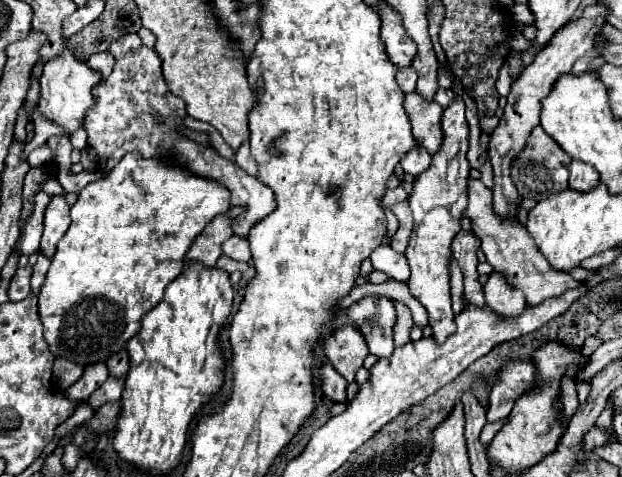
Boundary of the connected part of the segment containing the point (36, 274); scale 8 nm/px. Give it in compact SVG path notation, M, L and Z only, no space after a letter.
M38 252L38 262L32 268L32 290L34 290L34 294L38 294L38 288L42 286L42 280L46 276L46 272L48 272L48 266L50 266L48 256Z

